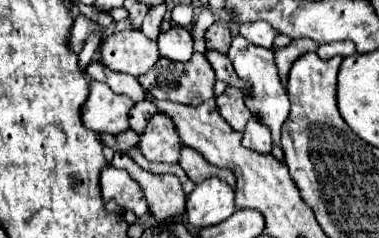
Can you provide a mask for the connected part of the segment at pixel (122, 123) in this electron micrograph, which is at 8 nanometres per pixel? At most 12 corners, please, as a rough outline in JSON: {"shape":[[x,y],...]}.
{"shape":[[90,80],[80,116],[94,132],[120,134],[134,106]]}

